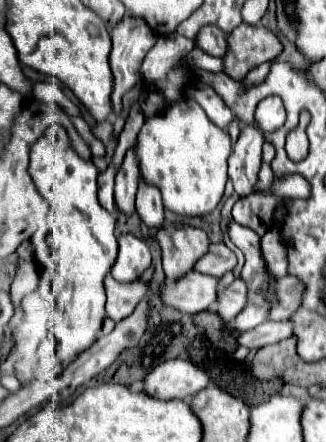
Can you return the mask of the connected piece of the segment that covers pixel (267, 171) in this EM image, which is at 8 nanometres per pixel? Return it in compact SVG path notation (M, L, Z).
M261 163L261 169L259 169L259 175L257 175L257 185L253 187L253 191L255 193L259 193L259 191L269 191L271 189L271 185L273 185L273 171L271 171L271 167L269 167L269 163Z

